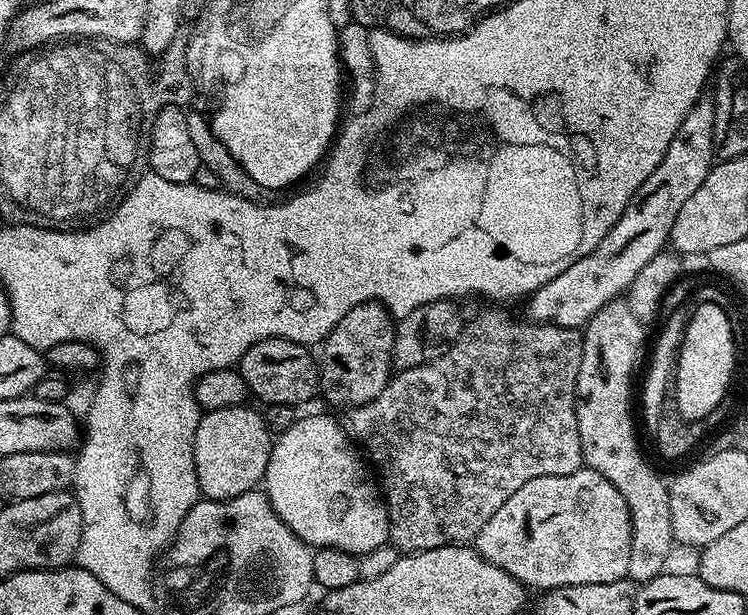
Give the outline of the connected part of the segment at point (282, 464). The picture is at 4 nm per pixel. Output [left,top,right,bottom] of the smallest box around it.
[262,415,389,558]

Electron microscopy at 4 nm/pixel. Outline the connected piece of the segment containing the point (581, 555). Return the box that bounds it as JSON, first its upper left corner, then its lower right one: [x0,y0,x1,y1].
[474,466,630,590]

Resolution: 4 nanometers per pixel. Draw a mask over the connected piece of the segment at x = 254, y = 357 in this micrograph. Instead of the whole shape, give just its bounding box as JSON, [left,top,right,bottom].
[238,338,320,406]

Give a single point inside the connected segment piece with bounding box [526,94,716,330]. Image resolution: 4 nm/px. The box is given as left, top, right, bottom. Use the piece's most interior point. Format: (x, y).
(641, 232)

